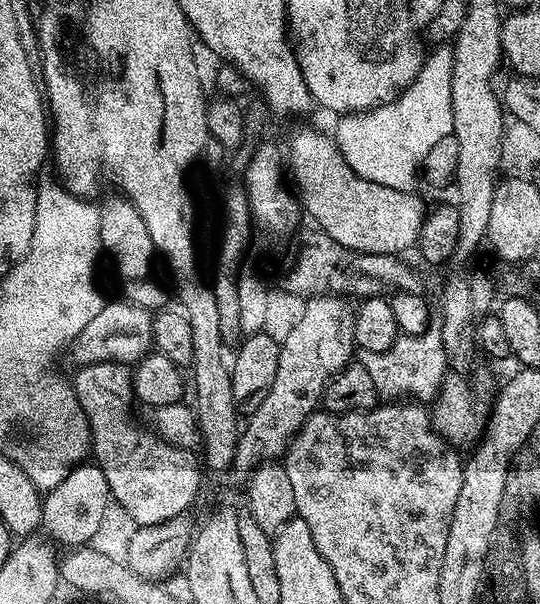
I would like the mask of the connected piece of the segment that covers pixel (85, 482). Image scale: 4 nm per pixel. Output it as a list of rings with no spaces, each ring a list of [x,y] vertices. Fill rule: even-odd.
[[[84,462],[75,465],[71,469],[70,474],[57,485],[54,490],[46,493],[42,497],[43,503],[43,521],[42,531],[47,531],[53,539],[59,544],[67,544],[66,546],[84,546],[90,545],[93,534],[97,531],[97,526],[104,517],[105,508],[113,503],[111,499],[111,491],[109,490],[109,482],[105,480],[105,474],[100,470],[98,464],[94,462]]]

